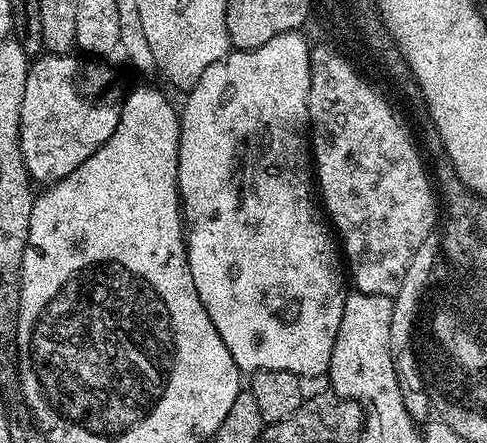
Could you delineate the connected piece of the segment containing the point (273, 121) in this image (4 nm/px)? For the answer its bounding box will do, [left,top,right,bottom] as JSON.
[179,32,349,376]

